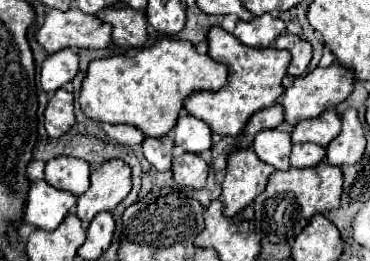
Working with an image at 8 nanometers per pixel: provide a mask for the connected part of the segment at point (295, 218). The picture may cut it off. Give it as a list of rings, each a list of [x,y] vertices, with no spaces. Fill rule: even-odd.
[[[294,143],[290,155],[288,171],[274,171],[270,175],[268,187],[254,199],[256,219],[262,227],[262,233],[272,243],[290,243],[302,231],[302,217],[308,221],[316,213],[328,213],[340,207],[342,197],[342,171],[340,167],[332,167],[322,163],[326,151],[316,143]],[[298,167],[298,169],[294,169]],[[306,167],[306,169],[302,169]]]

